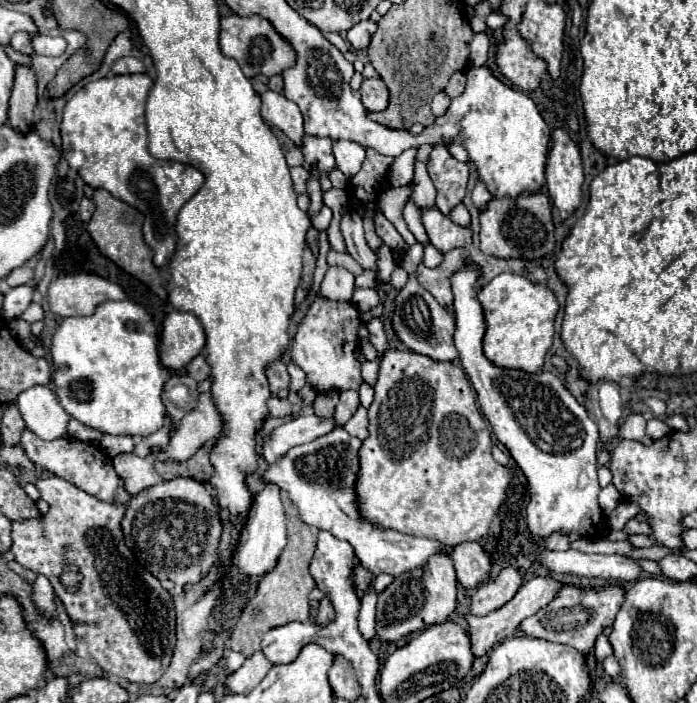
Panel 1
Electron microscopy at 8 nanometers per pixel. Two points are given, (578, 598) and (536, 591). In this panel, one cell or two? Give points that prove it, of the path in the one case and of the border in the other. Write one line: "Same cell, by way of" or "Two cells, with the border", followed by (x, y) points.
Two cells, with the border (519, 631), (520, 623), (524, 619), (538, 613), (546, 605), (549, 605), (565, 585)

